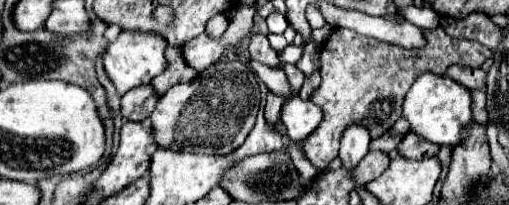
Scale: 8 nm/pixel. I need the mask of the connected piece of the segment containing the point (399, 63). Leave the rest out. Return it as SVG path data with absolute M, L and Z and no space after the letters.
M441 27L435 31L425 31L425 39L425 49L407 51L389 43L379 43L375 49L375 41L365 41L365 37L355 31L333 31L329 41L319 47L321 85L311 95L311 101L323 109L323 121L319 123L317 131L313 131L313 135L303 141L303 151L313 167L319 171L327 169L327 165L339 153L341 133L351 123L363 123L371 137L383 135L401 117L401 103L417 75L423 75L425 71L443 75L451 63L475 69L491 57L491 49L483 47L479 41L451 39Z

